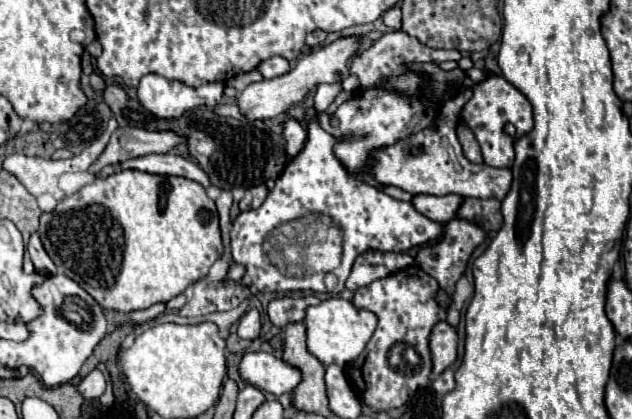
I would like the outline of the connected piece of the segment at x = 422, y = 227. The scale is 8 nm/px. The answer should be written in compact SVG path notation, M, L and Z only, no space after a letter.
M319 84L315 92L313 108L317 116L311 116L307 120L307 144L303 150L289 160L283 174L277 178L273 192L269 192L267 200L257 210L245 210L239 212L239 216L233 220L231 228L231 256L235 264L245 266L245 274L241 278L243 286L255 286L259 292L273 292L277 296L283 296L287 292L295 290L315 290L315 292L329 292L329 288L323 282L323 274L313 274L309 278L287 278L283 276L275 266L271 266L265 260L263 254L263 240L265 236L281 222L293 220L297 216L305 216L309 212L325 212L339 220L343 228L343 257L337 276L337 286L333 294L339 294L345 288L345 282L351 272L351 266L355 258L369 250L379 252L405 252L409 248L427 244L429 240L435 240L443 226L425 218L419 214L411 202L401 202L385 192L373 188L367 182L357 180L351 176L341 162L333 154L333 136L327 134L319 126L319 116L329 108L329 104L337 98L341 92L341 84Z

